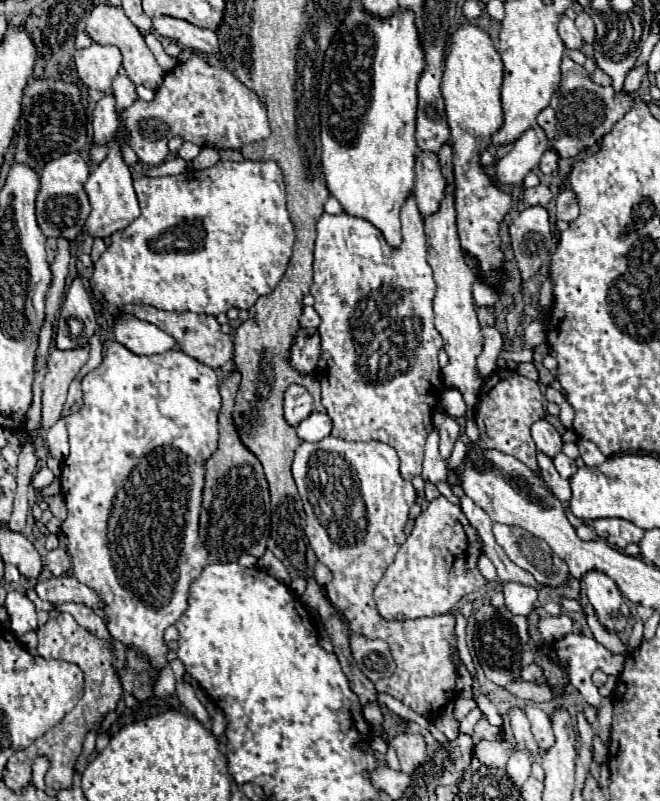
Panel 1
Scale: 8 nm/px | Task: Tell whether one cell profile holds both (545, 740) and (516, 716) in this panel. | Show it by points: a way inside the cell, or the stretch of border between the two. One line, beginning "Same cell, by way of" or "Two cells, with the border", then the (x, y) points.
Two cells, with the border (524, 710), (530, 721), (532, 734), (542, 752)

